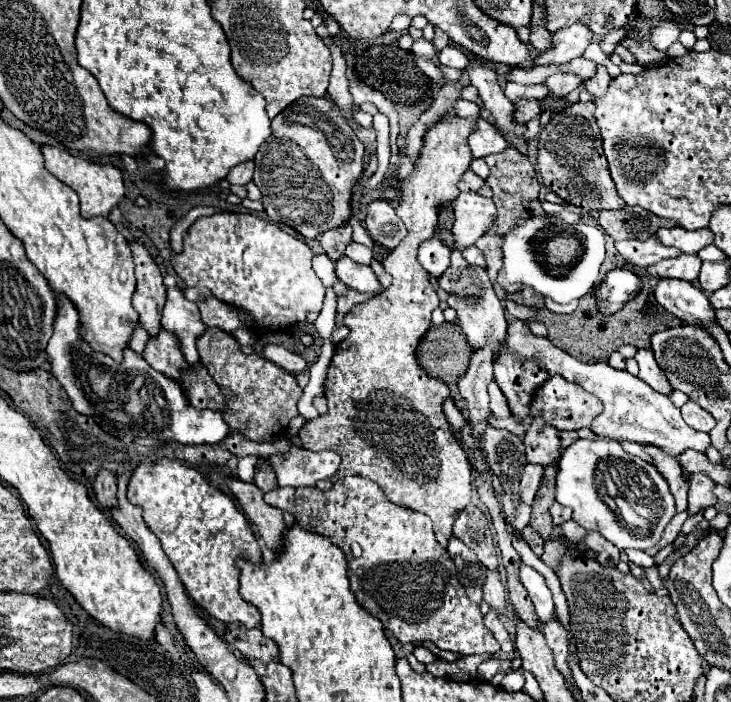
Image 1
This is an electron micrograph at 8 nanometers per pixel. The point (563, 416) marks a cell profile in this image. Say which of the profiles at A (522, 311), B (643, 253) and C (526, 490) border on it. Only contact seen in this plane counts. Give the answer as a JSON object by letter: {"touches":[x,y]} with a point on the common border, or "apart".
{"A":"apart","B":"apart","C":"apart"}

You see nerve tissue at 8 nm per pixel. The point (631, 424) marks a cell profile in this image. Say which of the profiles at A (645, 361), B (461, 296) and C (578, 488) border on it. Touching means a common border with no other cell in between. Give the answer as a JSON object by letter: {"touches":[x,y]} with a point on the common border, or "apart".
{"A":{"touches":[651,386]},"B":{"touches":[507,332]},"C":{"touches":[608,438]}}

